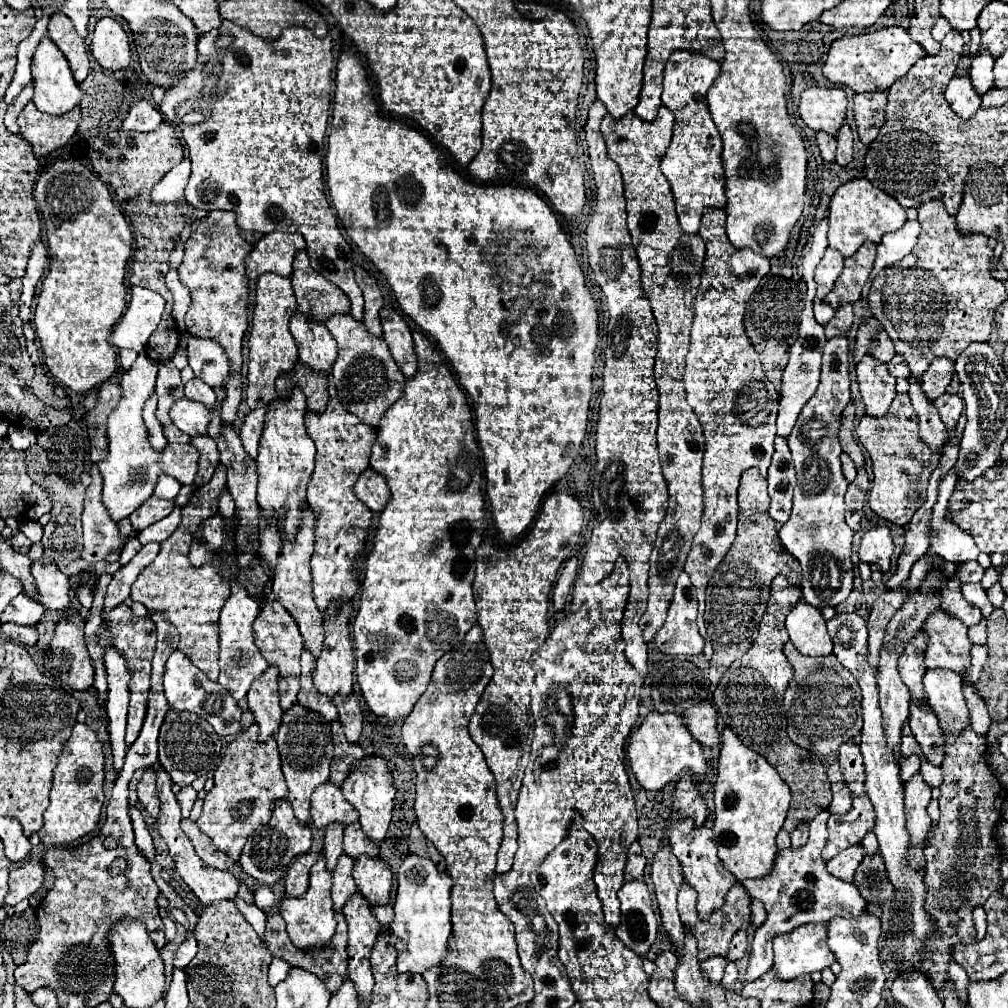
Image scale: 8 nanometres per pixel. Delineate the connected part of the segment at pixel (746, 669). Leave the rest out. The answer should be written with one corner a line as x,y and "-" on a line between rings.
778,574
772,582
768,608
758,626
758,636
754,644
742,658
734,660
734,664
724,672
714,692
714,704
720,716
724,718
726,726
730,726
748,748
762,754
778,770
780,778
790,786
792,806
784,822
786,832
792,832
802,820
812,820
832,802
832,790
830,790
830,780
826,776
826,768
808,750
802,750
790,742
786,734
786,716
782,714
784,712
782,698
794,674
792,664
786,660
782,652
784,644
788,642
784,620
794,608
794,604
798,604
800,600
802,600
800,586
790,584
786,576

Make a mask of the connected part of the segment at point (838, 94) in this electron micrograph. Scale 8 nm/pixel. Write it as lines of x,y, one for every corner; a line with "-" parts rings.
808,88
802,92
798,112
808,128
836,136
846,116
846,94
842,88

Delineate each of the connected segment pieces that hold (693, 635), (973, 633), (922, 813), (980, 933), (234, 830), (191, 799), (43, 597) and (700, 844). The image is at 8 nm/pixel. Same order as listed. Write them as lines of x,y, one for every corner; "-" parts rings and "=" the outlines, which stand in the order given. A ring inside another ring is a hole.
682,572
676,582
676,590
668,608
666,622
654,636
658,650
672,656
700,654
704,648
704,640
698,634
696,614
698,614
696,590
690,584
690,578
686,576
686,572
=
986,620
968,628
968,638
972,644
986,644
=
914,774
908,784
904,784
904,800
906,800
906,828
910,832
910,864
918,868
918,872
924,870
926,858
924,858
924,840
932,826
930,816
926,814
926,808
930,804
930,786
922,780
920,774
=
984,908
974,910
974,928
976,928
976,940
980,942
986,936
986,912
984,912
=
252,724
228,744
226,754
214,772
214,788
206,794
204,810
196,824
218,850
224,850
232,860
238,860
246,838
260,824
270,820
270,806
274,800
284,798
286,792
288,788
282,776
276,740
270,736
270,740
258,742
258,726
=
184,786
184,788
176,794
176,800
178,800
180,808
182,808
182,818
188,818
188,816
190,816
190,810
192,810
192,806
194,806
194,802
196,802
196,790
194,790
192,786
=
34,560
30,574
34,576
38,602
50,610
66,610
70,604
68,576
62,574
54,562
=
678,812
670,814
670,822
666,826
666,836
668,842
674,850
674,856
680,860
682,870
684,870
684,880
698,892
698,914
700,918
708,918
716,908
724,904
724,896
730,890
730,886
736,882
736,876
728,872
720,858
716,856
716,844
712,840
712,830
706,826
694,828
692,818
684,818

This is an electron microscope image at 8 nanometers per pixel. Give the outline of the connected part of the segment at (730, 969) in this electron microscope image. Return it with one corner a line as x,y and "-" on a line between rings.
728,962
726,966
726,972
724,972
724,980
720,982
724,988
732,988
736,984
736,978
738,978
738,970
736,970
736,964
734,962

